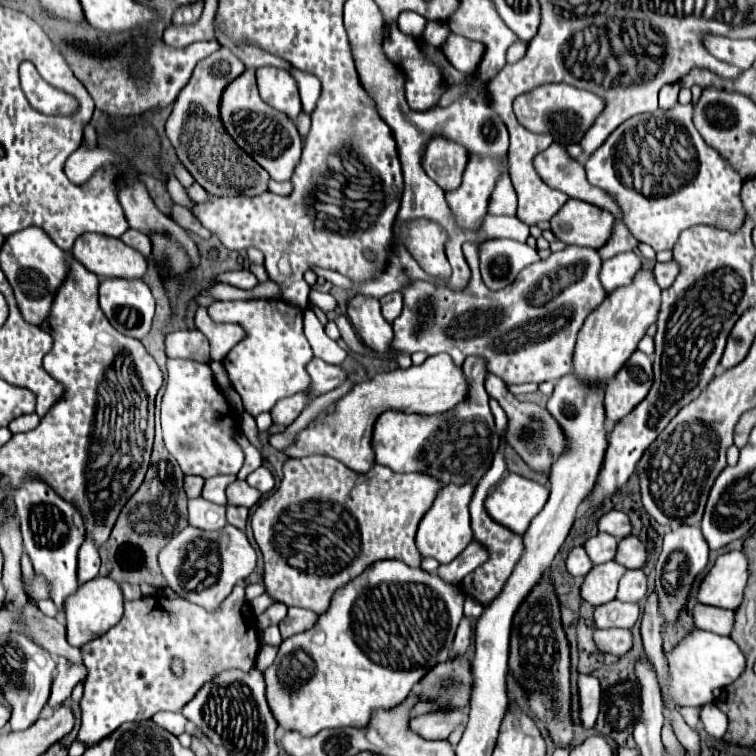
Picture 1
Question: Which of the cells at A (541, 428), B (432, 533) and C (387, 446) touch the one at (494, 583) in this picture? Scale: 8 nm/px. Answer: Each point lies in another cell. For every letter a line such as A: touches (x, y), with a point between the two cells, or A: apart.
A: touches (506, 417)
B: touches (469, 512)
C: touches (493, 455)

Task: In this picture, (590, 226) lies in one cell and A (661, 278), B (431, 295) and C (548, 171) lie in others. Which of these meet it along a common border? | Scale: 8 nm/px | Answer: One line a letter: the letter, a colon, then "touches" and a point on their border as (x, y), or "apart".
A: apart
B: touches (583, 246)
C: touches (596, 205)

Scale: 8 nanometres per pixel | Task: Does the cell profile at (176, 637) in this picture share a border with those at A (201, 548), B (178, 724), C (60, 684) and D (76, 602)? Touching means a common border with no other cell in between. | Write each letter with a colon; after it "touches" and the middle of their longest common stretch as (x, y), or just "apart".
A: touches (219, 603)
B: touches (163, 711)
C: touches (86, 669)
D: touches (109, 629)

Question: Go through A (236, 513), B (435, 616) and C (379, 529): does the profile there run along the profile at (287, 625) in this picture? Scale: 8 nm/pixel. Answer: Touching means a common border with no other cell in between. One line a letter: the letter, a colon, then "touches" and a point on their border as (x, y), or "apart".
A: apart
B: touches (303, 631)
C: touches (305, 608)

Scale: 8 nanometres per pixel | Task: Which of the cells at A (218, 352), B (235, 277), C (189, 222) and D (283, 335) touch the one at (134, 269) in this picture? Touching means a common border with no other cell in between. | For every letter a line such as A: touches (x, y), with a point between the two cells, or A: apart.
A: apart
B: apart
C: apart
D: apart

